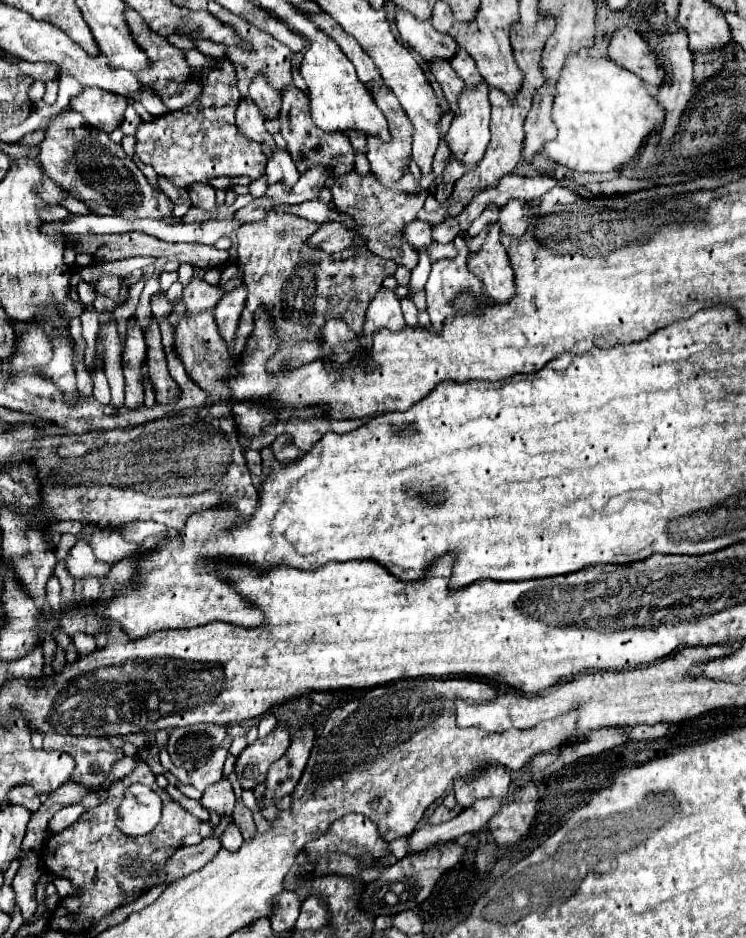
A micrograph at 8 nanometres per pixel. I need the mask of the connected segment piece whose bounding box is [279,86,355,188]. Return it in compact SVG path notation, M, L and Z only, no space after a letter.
M295 86L285 88L281 92L281 96L283 96L283 104L281 104L281 112L279 112L281 134L287 142L289 154L293 158L297 170L301 174L305 174L313 164L327 168L329 178L323 184L323 188L331 188L343 174L349 174L355 168L355 152L351 148L349 138L347 136L327 136L327 132L319 132L319 128L315 128L315 124L311 124L307 96L301 90L297 90Z

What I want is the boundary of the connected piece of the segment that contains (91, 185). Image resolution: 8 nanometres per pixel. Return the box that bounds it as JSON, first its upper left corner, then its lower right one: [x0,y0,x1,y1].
[39,108,173,220]

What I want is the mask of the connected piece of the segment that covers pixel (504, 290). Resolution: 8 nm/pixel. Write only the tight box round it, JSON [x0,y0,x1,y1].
[469,224,515,304]

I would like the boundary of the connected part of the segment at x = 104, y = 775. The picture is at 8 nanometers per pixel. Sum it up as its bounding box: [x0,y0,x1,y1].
[43,734,125,788]

